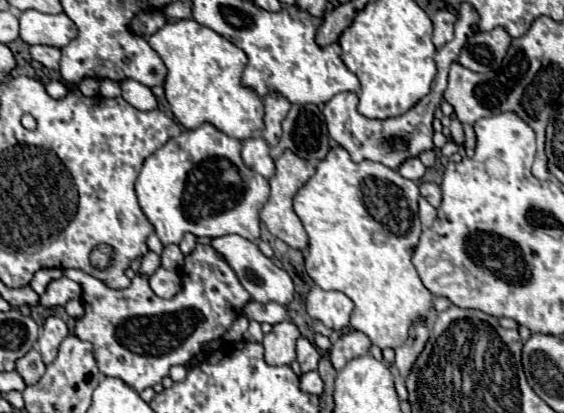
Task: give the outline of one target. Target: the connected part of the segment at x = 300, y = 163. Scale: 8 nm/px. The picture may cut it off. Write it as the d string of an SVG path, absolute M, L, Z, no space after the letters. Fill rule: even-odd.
M285 150L281 158L275 160L275 166L277 166L277 172L273 178L269 178L269 184L271 184L271 196L267 200L267 204L263 204L259 216L261 220L265 222L265 226L269 228L269 232L277 238L281 238L285 244L297 248L297 250L305 250L307 248L307 234L301 226L301 220L297 218L297 214L293 212L293 196L297 194L297 190L313 176L315 172L315 166L309 162L309 160L303 160L299 158L295 152L291 150Z

